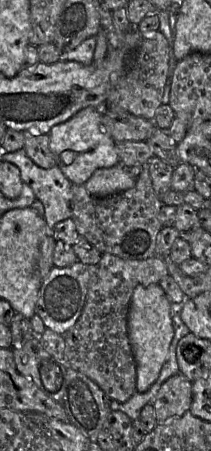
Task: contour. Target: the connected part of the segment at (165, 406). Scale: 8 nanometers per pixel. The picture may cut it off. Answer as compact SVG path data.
M181 373L172 375L161 385L152 406L158 423L169 423L190 410L192 381Z

